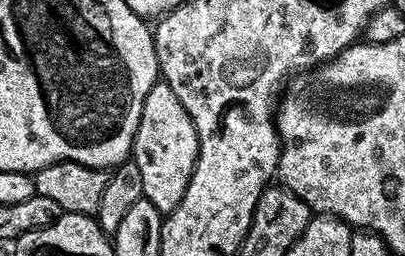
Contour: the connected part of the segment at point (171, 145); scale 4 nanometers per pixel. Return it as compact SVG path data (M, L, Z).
M159 80L145 98L140 124L137 126L136 135L133 136L130 157L133 159L133 165L141 172L143 198L151 202L160 214L165 216L173 208L177 208L177 204L181 204L181 196L185 196L185 188L189 188L189 180L193 176L198 155L199 141L189 112L185 112L181 100L177 100L177 92L173 92L169 83Z

